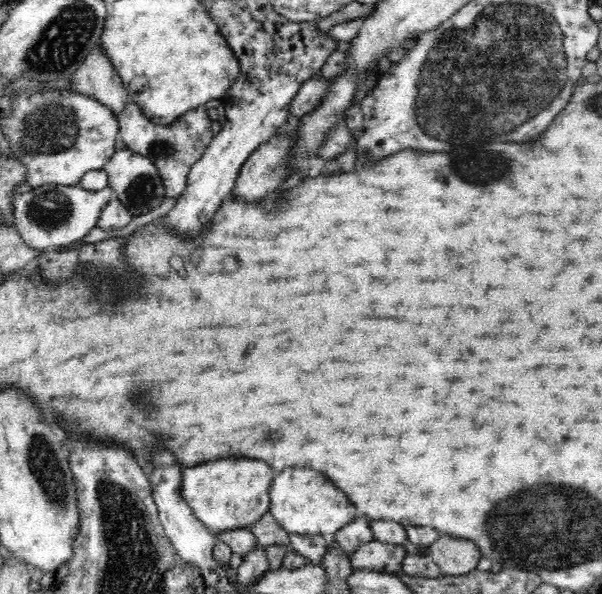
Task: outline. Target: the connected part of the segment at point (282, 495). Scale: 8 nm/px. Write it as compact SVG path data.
M284 469L274 477L270 487L270 513L274 515L276 523L288 531L288 535L328 539L358 517L358 509L354 509L350 499L338 491L336 485L330 485L322 473L314 473L310 469Z

